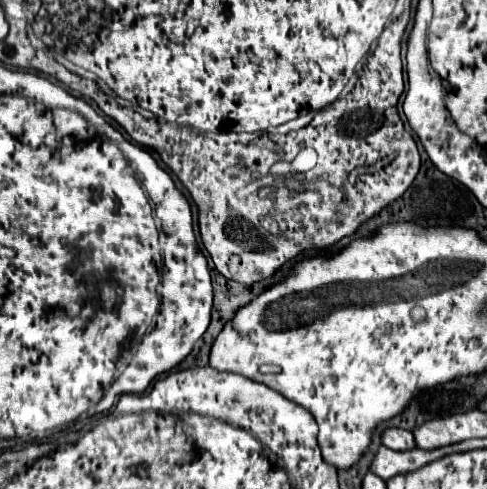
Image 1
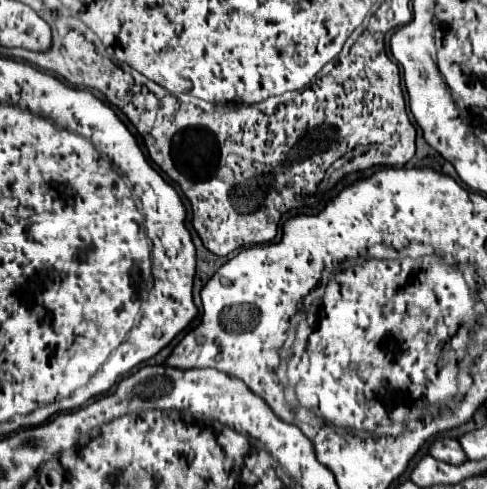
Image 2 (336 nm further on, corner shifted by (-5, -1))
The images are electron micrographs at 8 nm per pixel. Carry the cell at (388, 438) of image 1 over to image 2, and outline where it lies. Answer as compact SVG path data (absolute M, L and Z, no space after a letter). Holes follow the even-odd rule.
M437 438L429 446L429 454L449 464L463 464L463 460L467 460L467 456L463 456L463 450L459 448L459 442L453 438Z

